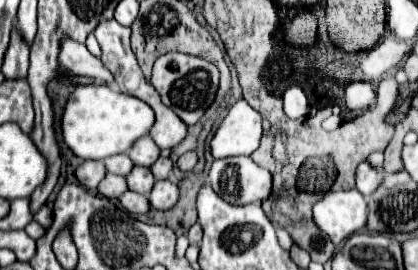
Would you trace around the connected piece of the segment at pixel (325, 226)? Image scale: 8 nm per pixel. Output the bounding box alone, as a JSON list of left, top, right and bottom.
[313,190,367,244]

